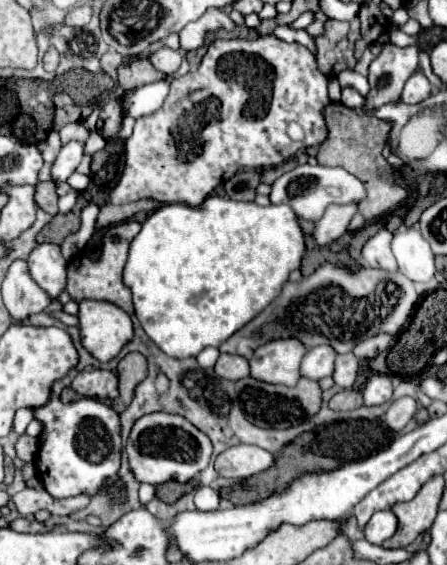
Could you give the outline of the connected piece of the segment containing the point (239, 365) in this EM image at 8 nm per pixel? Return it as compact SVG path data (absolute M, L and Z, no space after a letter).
M221 353L215 363L215 373L229 381L239 381L243 377L249 377L249 361L239 355Z

